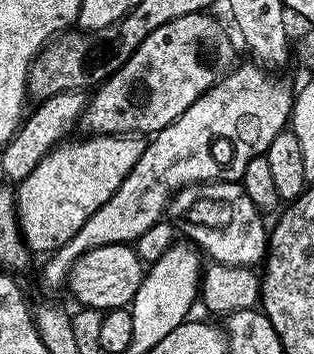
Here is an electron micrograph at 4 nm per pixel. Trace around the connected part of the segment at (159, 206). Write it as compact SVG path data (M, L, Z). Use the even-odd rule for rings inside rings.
M250 63L243 64L240 68L232 67L208 92L201 94L201 98L197 98L197 102L193 102L193 106L189 106L185 114L181 114L160 132L154 133L148 139L151 141L146 141L139 160L131 167L119 189L87 219L85 226L77 230L68 244L63 244L46 257L47 265L43 268L43 276L49 283L62 285L77 258L81 258L89 250L106 244L131 244L138 241L139 236L149 230L149 226L164 219L178 188L186 189L209 180L242 181L245 166L249 166L254 156L264 155L269 142L273 142L273 138L277 138L277 134L288 127L293 107L293 92L281 81L274 80L271 77L274 75L266 67Z

